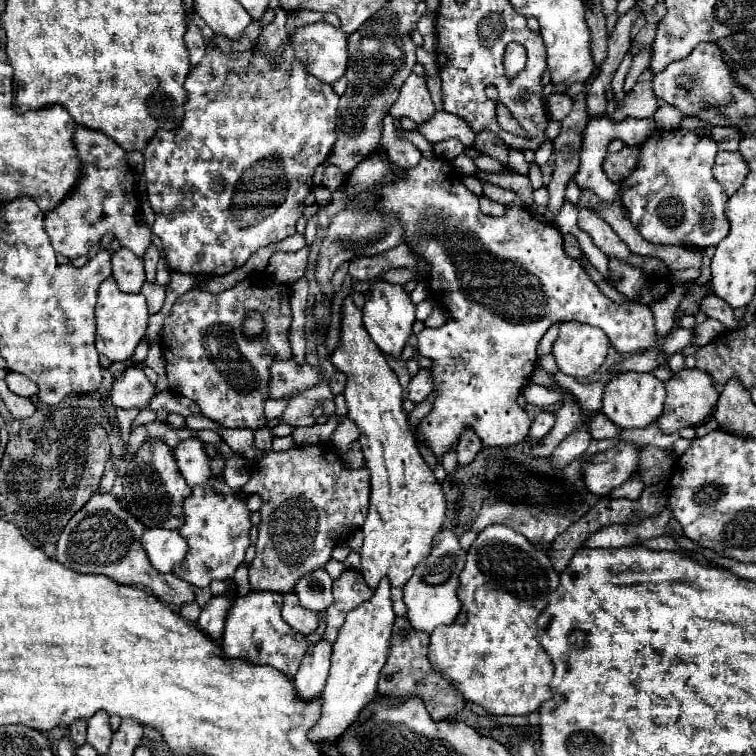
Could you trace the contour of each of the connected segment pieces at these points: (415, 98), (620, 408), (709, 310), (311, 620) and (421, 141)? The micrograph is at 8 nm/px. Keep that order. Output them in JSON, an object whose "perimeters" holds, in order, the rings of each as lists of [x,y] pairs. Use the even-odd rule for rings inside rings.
{"perimeters":[[[[409,75],[389,113],[395,121],[399,121],[401,117],[409,117],[417,125],[431,119],[435,115],[435,107],[427,91],[425,77]]],[[[621,373],[605,387],[603,413],[621,429],[649,427],[663,413],[665,403],[665,383],[655,379],[651,373]]],[[[707,295],[701,303],[701,309],[707,313],[707,317],[717,319],[719,323],[723,323],[723,327],[727,331],[733,331],[733,329],[739,327],[739,319],[735,319],[733,309],[723,299],[719,299],[715,295]]],[[[285,593],[283,595],[283,619],[297,631],[303,635],[311,635],[317,627],[319,627],[319,617],[315,611],[309,611],[305,607],[301,607],[299,599],[295,597],[295,593]]],[[[399,131],[399,133],[407,137],[421,152],[432,149],[432,145],[418,131]]]]}

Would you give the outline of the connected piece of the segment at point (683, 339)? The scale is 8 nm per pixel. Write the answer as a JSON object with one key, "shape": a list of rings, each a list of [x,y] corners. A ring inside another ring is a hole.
{"shape":[[[675,329],[665,337],[663,353],[665,353],[665,357],[669,357],[675,351],[679,351],[679,349],[691,345],[691,343],[693,343],[693,331],[691,329]]]}

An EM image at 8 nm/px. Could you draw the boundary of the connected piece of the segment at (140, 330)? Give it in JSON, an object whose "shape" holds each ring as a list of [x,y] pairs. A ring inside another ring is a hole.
{"shape":[[[109,277],[101,283],[99,287],[99,297],[97,297],[97,309],[95,309],[95,317],[97,317],[97,341],[95,347],[101,355],[109,357],[111,361],[127,361],[133,357],[135,347],[139,345],[139,341],[145,335],[147,329],[147,303],[143,295],[131,295],[131,293],[123,293],[115,279]]]}

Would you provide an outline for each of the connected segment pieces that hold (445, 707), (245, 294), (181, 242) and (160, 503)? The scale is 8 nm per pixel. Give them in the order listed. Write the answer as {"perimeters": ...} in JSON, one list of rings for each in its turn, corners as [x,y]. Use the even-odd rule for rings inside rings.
{"perimeters":[[[[397,617],[393,625],[393,637],[391,637],[391,647],[389,647],[389,659],[381,671],[379,679],[379,695],[387,699],[409,699],[409,697],[419,697],[429,711],[433,721],[443,721],[465,707],[465,699],[455,689],[451,681],[447,681],[441,673],[433,671],[429,659],[427,659],[427,645],[429,645],[429,635],[427,633],[415,633],[411,625],[407,625],[405,617]]],[[[247,277],[233,289],[213,295],[201,291],[207,279],[199,279],[189,293],[173,303],[171,313],[165,317],[161,347],[169,357],[165,359],[169,389],[195,401],[203,415],[221,427],[261,429],[267,425],[263,407],[269,399],[267,381],[271,361],[293,357],[289,345],[293,319],[289,307],[291,291],[287,285],[275,285],[269,279]],[[249,311],[259,311],[265,319],[265,333],[259,339],[247,339],[241,333],[241,323]]],[[[213,43],[207,45],[207,53],[201,59],[199,65],[195,65],[185,81],[185,91],[187,91],[187,103],[185,103],[185,119],[177,131],[157,131],[155,137],[149,141],[143,157],[145,157],[145,179],[147,179],[147,197],[149,203],[155,211],[155,225],[153,233],[161,239],[167,263],[171,271],[177,273],[211,273],[211,275],[225,275],[231,273],[233,269],[241,267],[259,247],[279,243],[287,239],[289,235],[295,235],[295,225],[297,219],[303,215],[303,201],[311,193],[313,187],[313,173],[315,169],[329,157],[337,133],[335,133],[335,123],[337,123],[337,103],[339,97],[335,95],[333,87],[317,81],[311,73],[307,73],[305,65],[295,59],[293,45],[287,43],[285,51],[277,59],[269,59],[261,49],[249,49],[245,53],[231,53],[225,55],[221,53]]],[[[149,441],[145,443],[137,457],[131,459],[125,475],[123,475],[123,489],[127,509],[135,513],[135,519],[145,527],[163,527],[163,529],[179,529],[181,525],[181,507],[185,497],[189,495],[189,485],[181,477],[171,449],[163,441]]]]}

